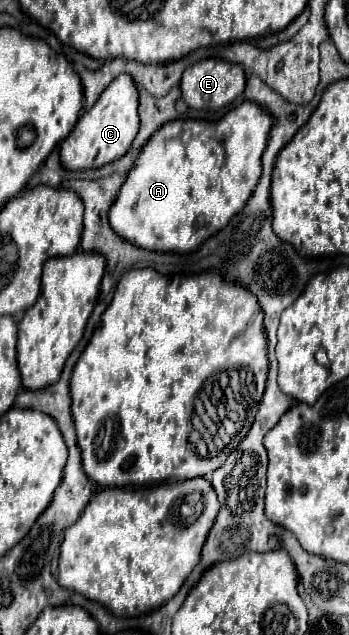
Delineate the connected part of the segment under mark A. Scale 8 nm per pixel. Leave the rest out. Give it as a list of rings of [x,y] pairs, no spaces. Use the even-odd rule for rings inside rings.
[[[243,100],[233,112],[217,122],[187,120],[163,124],[155,136],[143,146],[141,156],[127,174],[127,180],[111,206],[109,222],[127,242],[155,252],[189,252],[195,250],[215,232],[223,230],[229,220],[241,212],[261,178],[261,154],[267,146],[269,132],[275,126],[275,116],[249,100]]]

